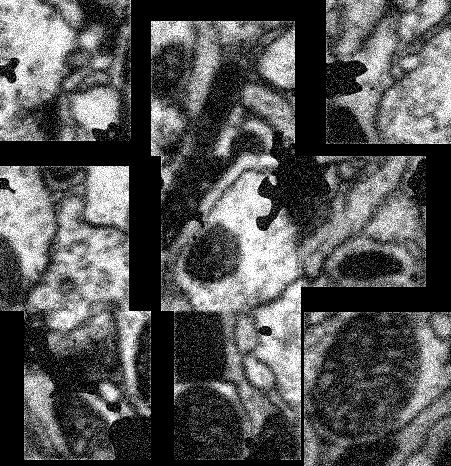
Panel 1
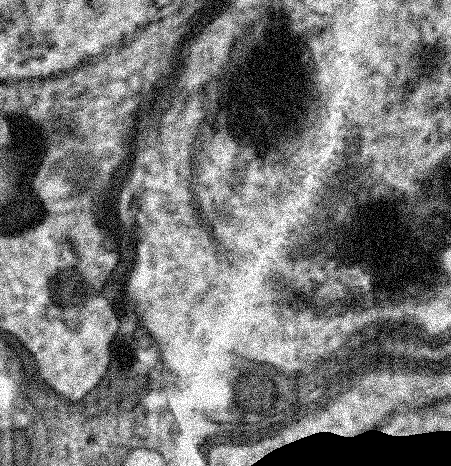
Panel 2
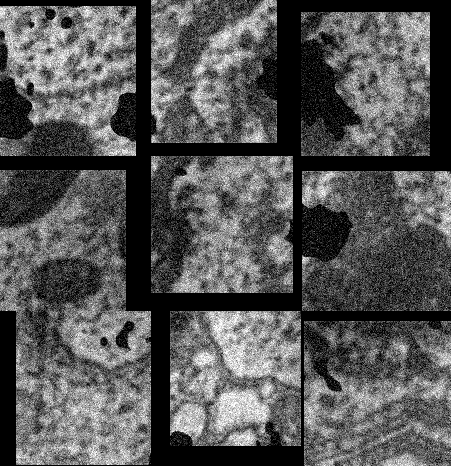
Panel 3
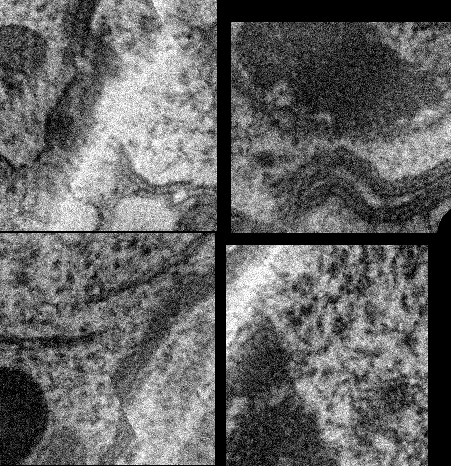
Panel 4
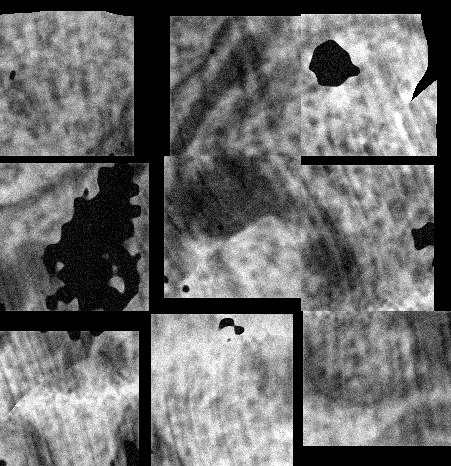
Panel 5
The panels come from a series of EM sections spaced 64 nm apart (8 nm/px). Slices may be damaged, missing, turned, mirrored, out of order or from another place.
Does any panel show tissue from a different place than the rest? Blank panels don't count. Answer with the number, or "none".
1

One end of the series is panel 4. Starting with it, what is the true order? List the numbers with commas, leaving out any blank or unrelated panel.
4, 3, 2, 5

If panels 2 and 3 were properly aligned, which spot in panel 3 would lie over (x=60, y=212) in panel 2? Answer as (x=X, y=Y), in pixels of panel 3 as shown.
(x=79, y=237)

